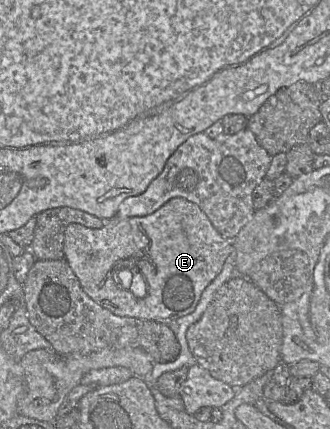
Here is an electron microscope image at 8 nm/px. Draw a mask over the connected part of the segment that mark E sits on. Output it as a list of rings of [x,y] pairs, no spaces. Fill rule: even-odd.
[[[175,197],[150,215],[129,218],[115,216],[101,228],[71,223],[65,229],[63,250],[64,258],[82,289],[97,304],[118,316],[167,324],[195,310],[204,289],[222,271],[233,251],[232,241],[220,235],[197,204]],[[139,278],[143,278],[147,285],[142,297],[133,293],[134,288],[138,288]]]

